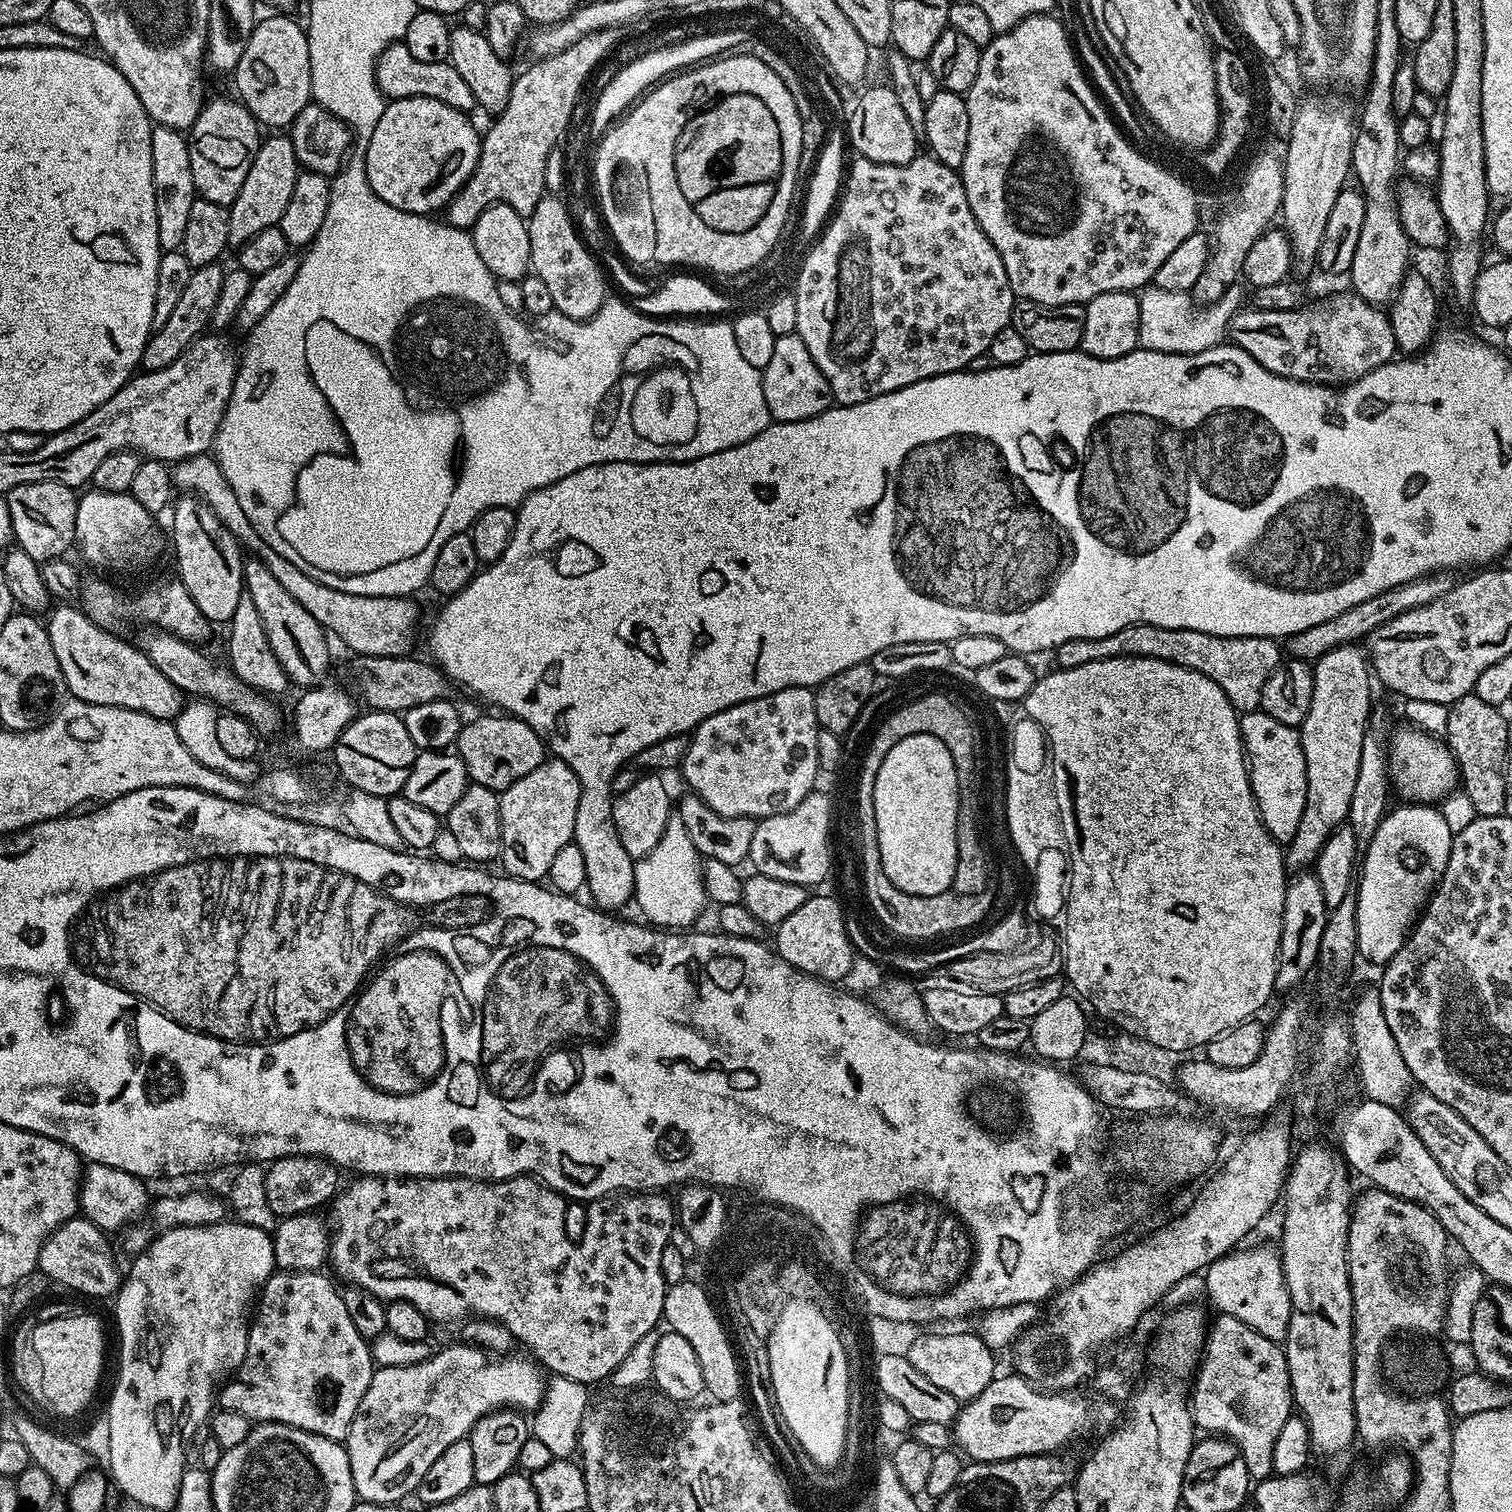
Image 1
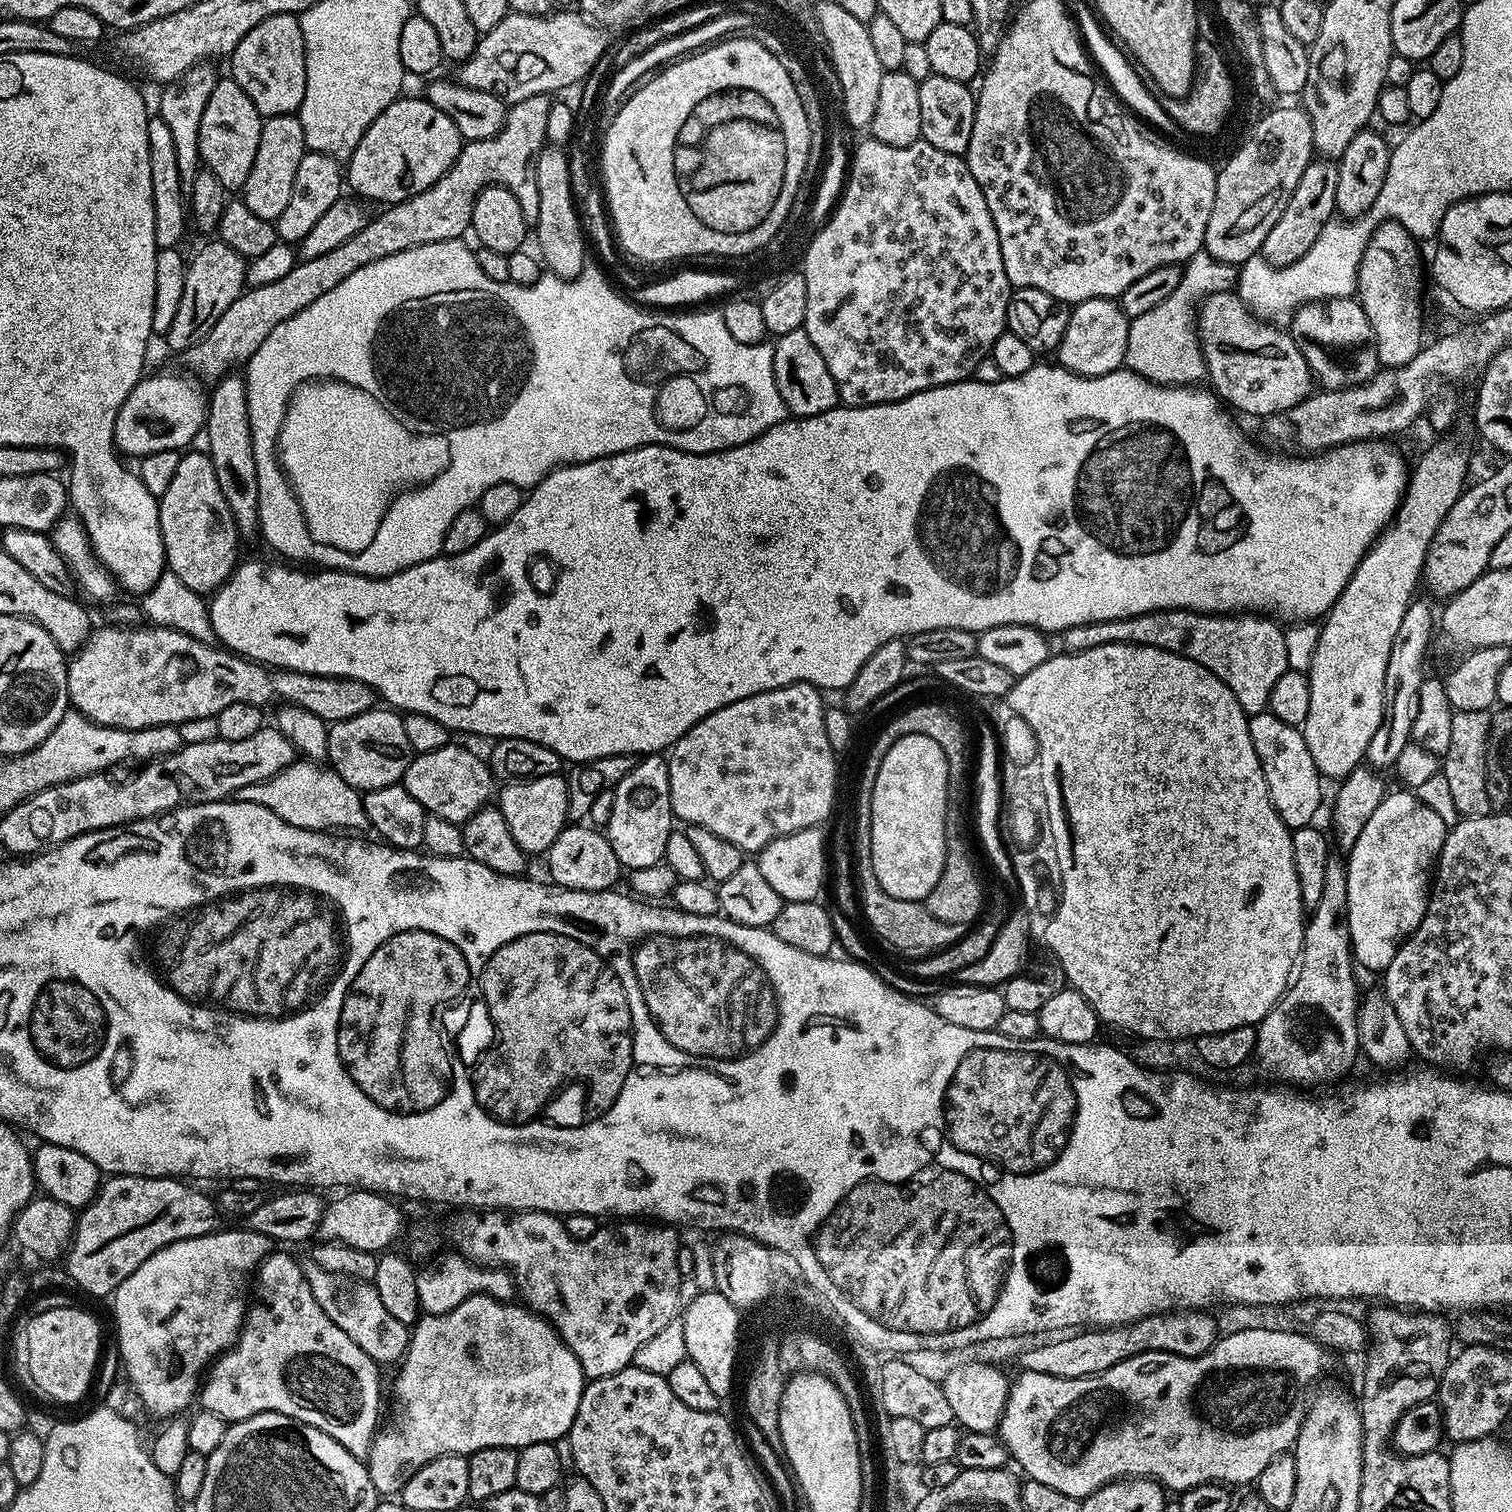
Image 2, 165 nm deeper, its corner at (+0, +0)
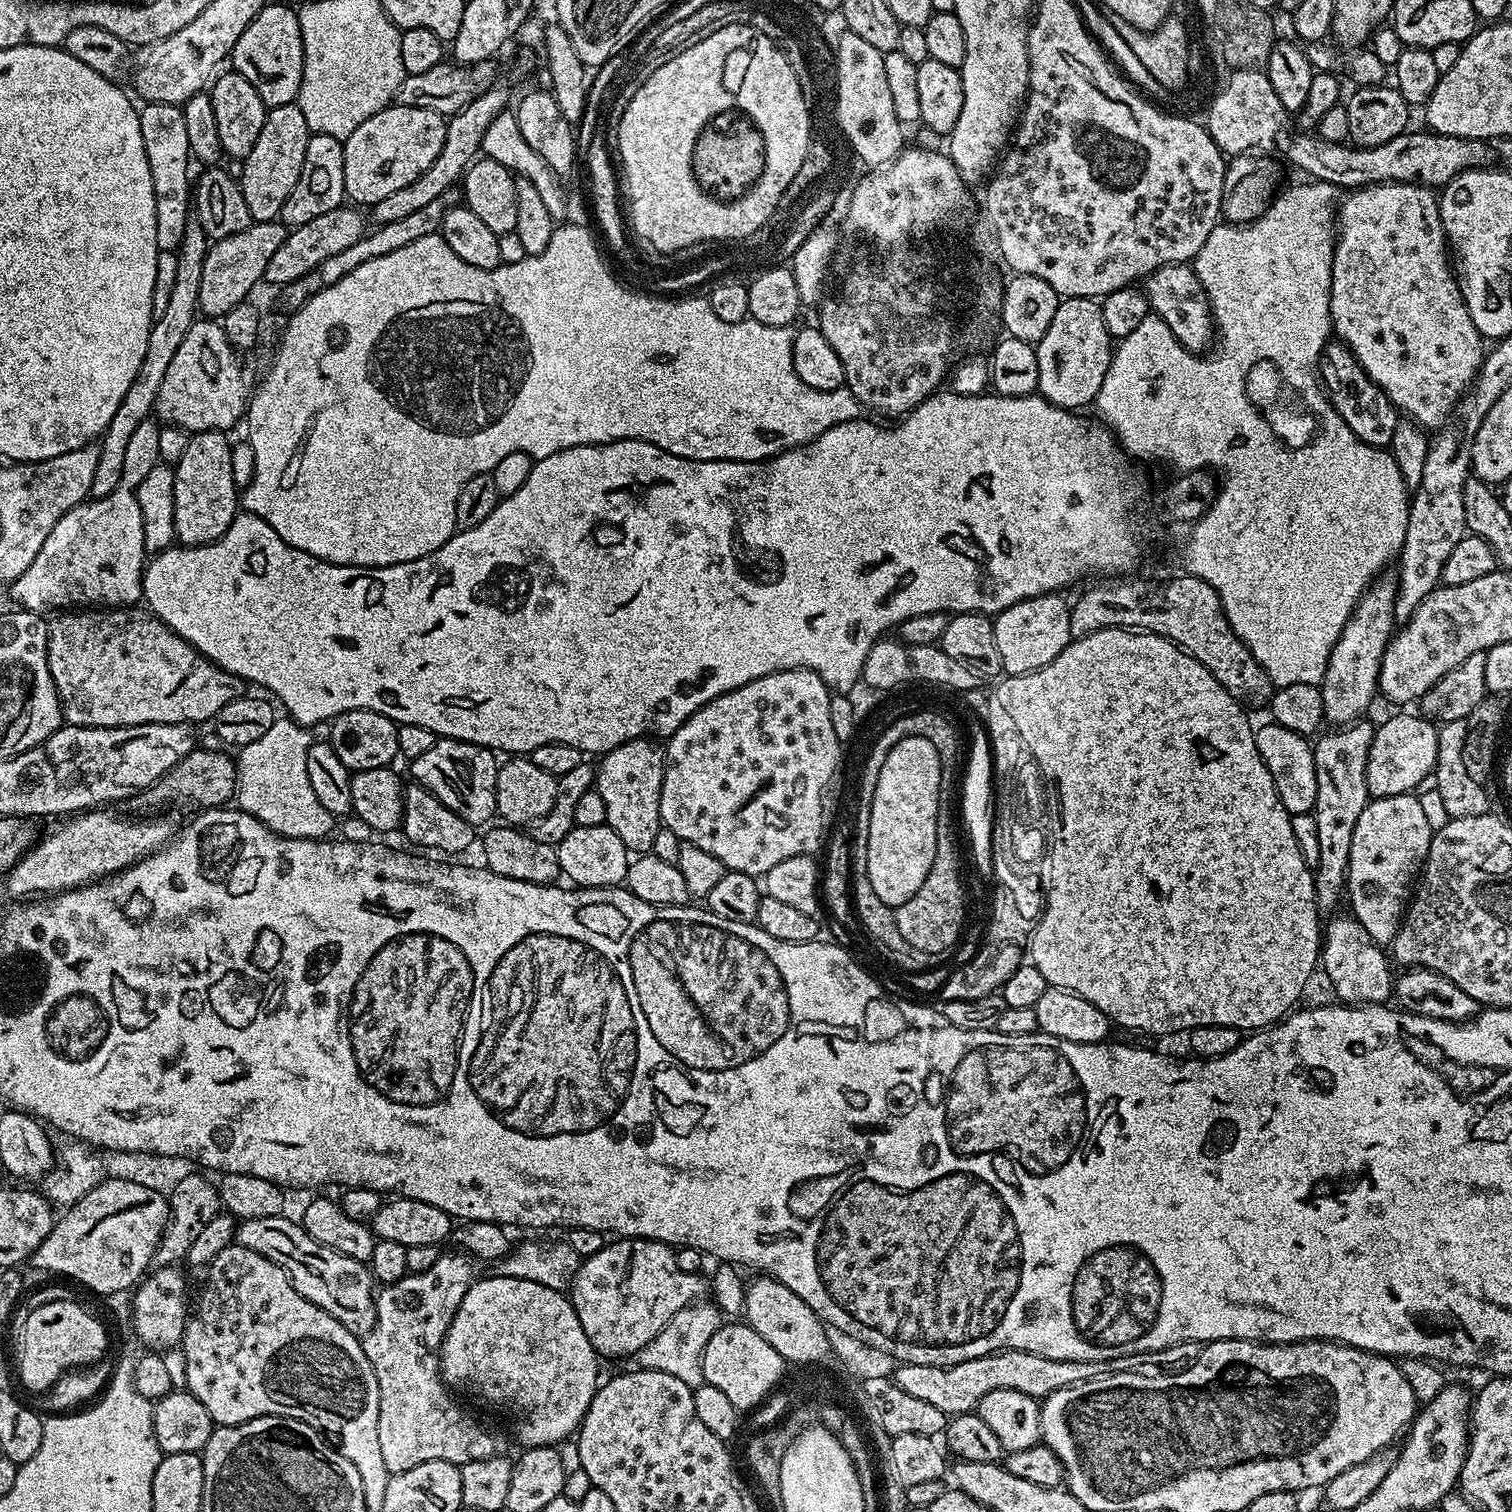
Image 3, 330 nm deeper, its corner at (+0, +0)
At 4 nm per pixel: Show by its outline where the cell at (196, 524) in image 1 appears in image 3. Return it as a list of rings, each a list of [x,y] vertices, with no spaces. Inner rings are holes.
[[[198,432],[189,435],[186,450],[182,453],[182,458],[179,462],[174,465],[174,471],[172,473],[172,531],[175,539],[179,541],[181,545],[197,548],[198,546],[209,544],[218,538],[222,538],[222,534],[226,534],[230,522],[236,516],[238,511],[238,488],[236,492],[236,472],[232,469],[232,448],[228,445],[228,438],[229,437],[223,432]]]

